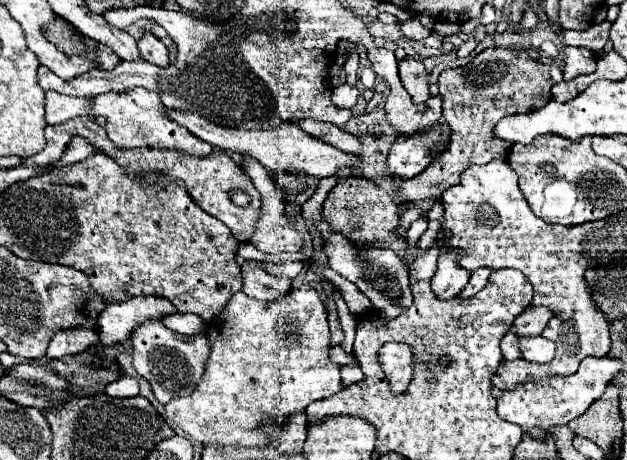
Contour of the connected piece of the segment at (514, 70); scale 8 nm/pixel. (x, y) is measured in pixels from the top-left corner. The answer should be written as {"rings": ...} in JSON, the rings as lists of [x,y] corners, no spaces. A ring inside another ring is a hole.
{"rings":[[[522,46],[488,48],[488,50],[480,52],[478,56],[474,56],[470,60],[470,64],[466,64],[462,68],[454,68],[454,70],[444,70],[438,78],[438,86],[440,86],[440,96],[444,98],[444,118],[452,130],[452,134],[450,134],[452,142],[448,146],[448,152],[446,154],[442,152],[422,174],[418,174],[410,180],[404,180],[400,186],[394,186],[396,192],[402,196],[404,202],[416,202],[416,200],[432,198],[432,196],[438,198],[444,190],[458,184],[460,174],[470,164],[486,164],[496,158],[504,158],[508,154],[508,148],[504,148],[502,140],[494,138],[494,126],[498,124],[498,120],[502,120],[504,116],[510,116],[510,114],[532,112],[532,110],[542,108],[550,100],[550,88],[556,82],[562,82],[562,70],[558,66],[550,66],[550,64],[532,60]]]}

